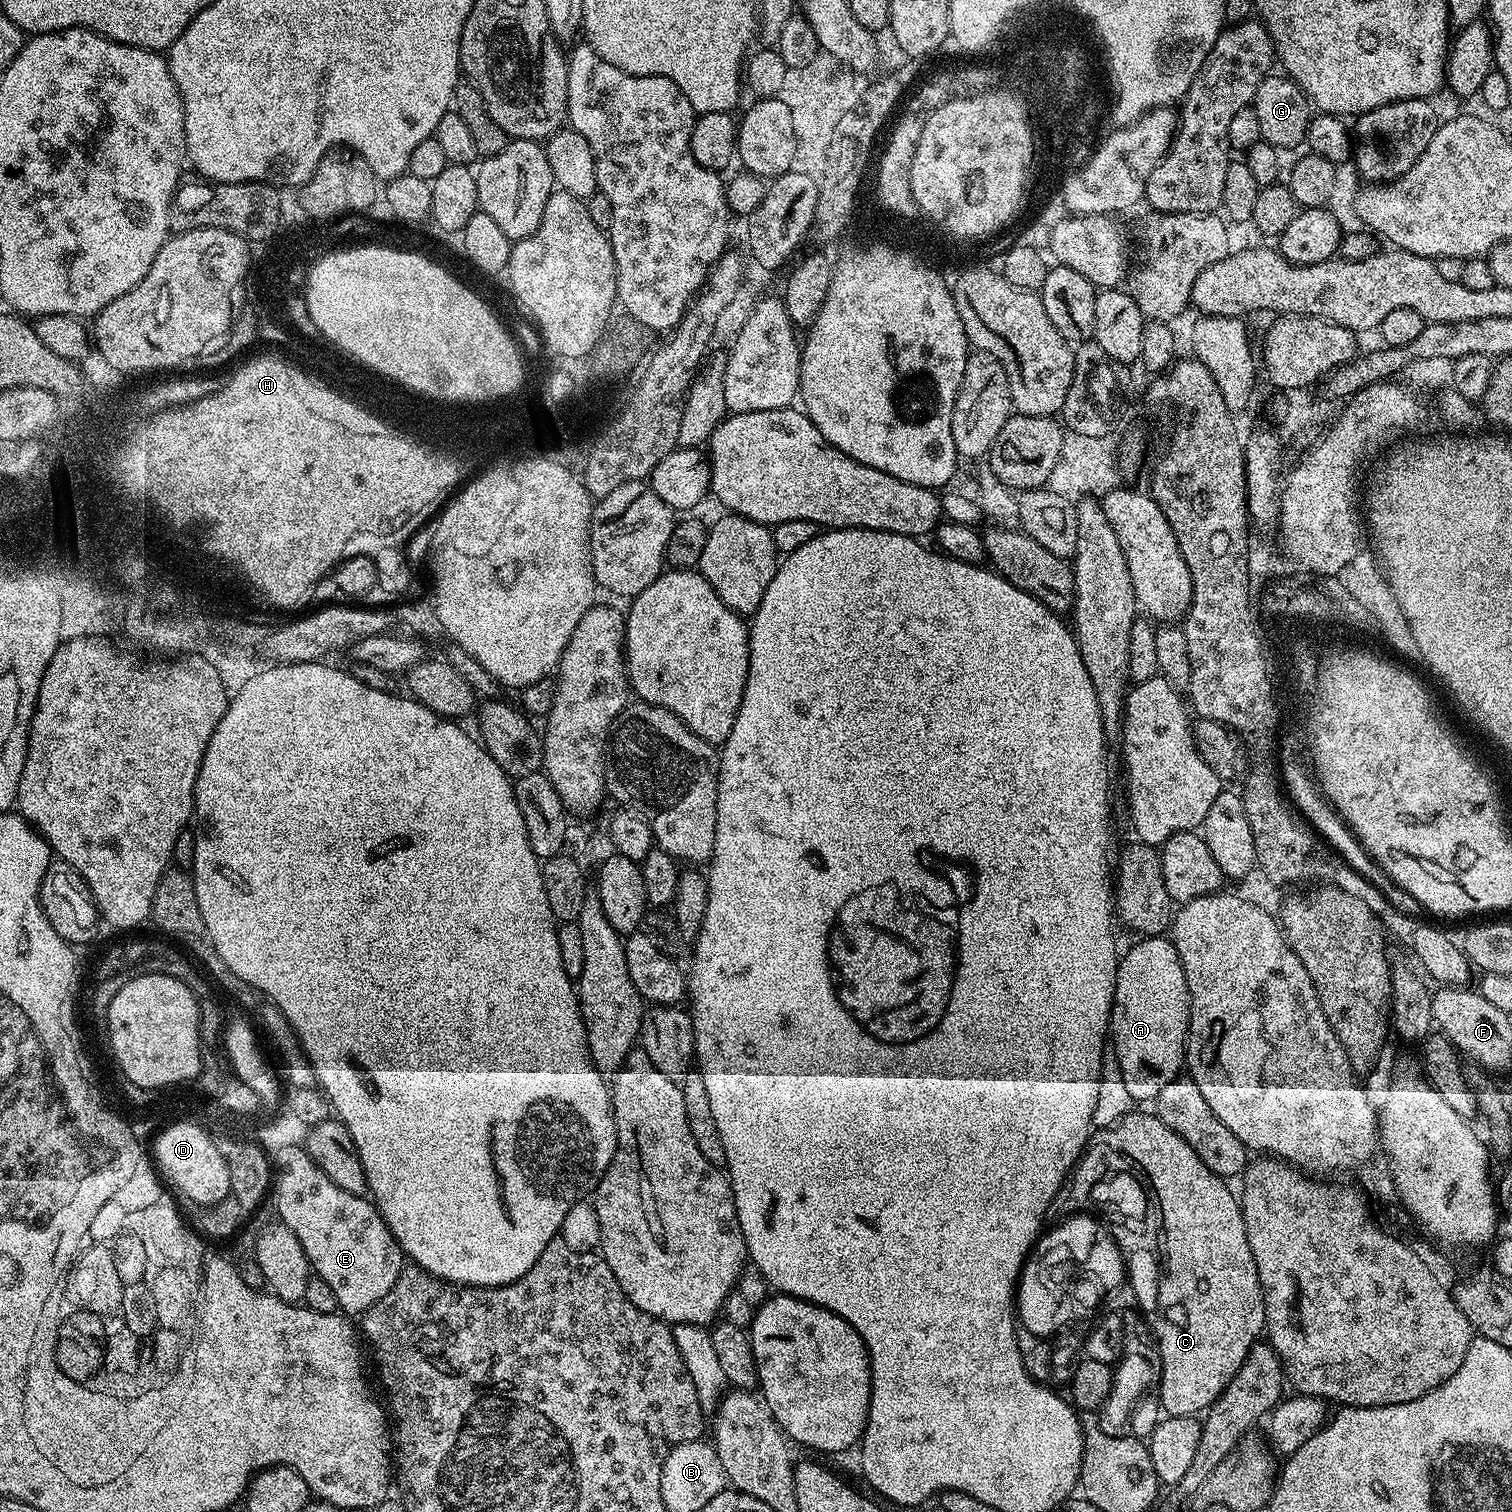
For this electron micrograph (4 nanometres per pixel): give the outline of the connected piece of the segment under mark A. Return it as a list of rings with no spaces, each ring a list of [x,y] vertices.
[[[1167,935],[1145,936],[1128,953],[1119,957],[1116,965],[1116,989],[1112,999],[1110,1021],[1110,1047],[1116,1051],[1118,1066],[1122,1070],[1122,1082],[1130,1090],[1133,1101],[1155,1101],[1166,1082],[1177,1079],[1186,1064],[1188,1038],[1188,987],[1180,955]]]

